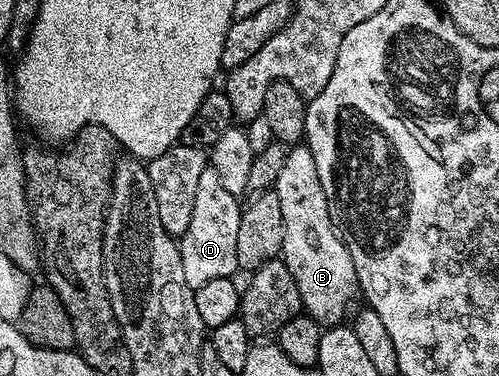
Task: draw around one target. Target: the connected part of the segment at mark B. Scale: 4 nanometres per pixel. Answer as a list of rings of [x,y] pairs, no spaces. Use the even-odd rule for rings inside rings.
[[[295,144],[288,149],[285,168],[281,168],[273,188],[281,199],[281,217],[285,219],[281,257],[289,272],[293,272],[303,310],[320,327],[338,326],[346,319],[343,317],[351,301],[359,294],[359,281],[353,268],[353,256],[349,256],[347,243],[331,219],[327,197],[321,188],[321,176],[317,176],[317,164],[307,145]]]

